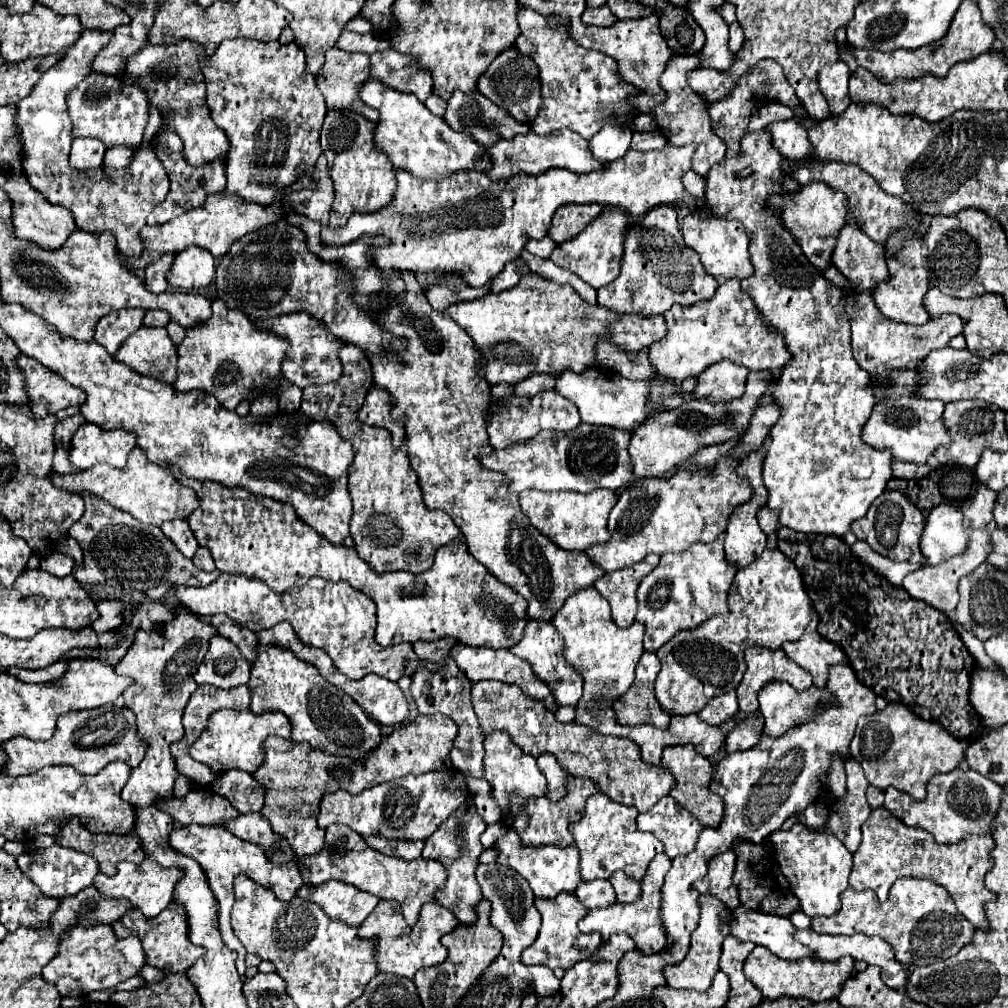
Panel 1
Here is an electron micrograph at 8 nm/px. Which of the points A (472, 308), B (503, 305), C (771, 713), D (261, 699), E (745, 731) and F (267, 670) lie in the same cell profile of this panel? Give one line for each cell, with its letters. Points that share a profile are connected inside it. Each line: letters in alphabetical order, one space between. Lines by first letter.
A B
C
D F
E

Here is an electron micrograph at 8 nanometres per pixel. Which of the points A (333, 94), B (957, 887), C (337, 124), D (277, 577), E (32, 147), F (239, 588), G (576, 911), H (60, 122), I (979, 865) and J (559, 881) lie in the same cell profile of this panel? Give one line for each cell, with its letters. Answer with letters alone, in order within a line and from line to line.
A
B I
C
D
E H
F
G
J

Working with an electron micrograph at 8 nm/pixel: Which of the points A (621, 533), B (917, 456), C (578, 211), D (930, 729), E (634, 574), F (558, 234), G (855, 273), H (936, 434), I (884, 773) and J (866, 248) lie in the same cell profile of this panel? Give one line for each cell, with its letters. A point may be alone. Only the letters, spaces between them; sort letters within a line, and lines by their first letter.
A
B H
C F
D I
E
G J

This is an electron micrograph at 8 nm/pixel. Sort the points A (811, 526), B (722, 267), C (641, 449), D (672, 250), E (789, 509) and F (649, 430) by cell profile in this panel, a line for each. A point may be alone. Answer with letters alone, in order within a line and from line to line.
A E
B
C F
D

